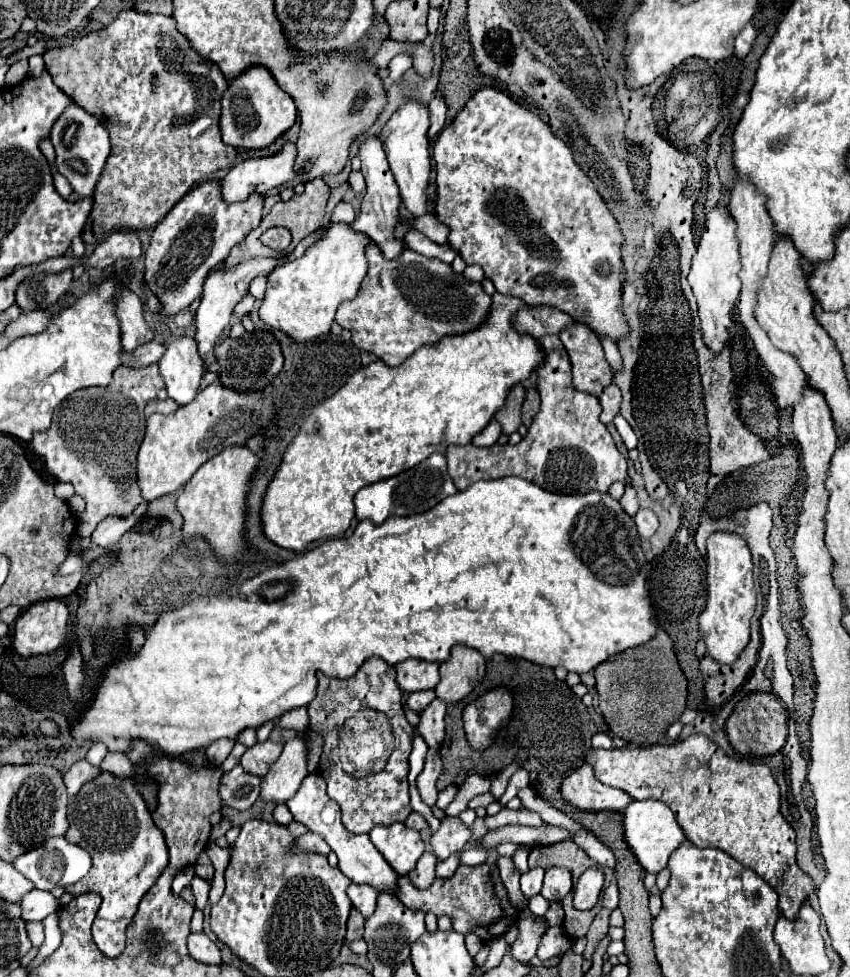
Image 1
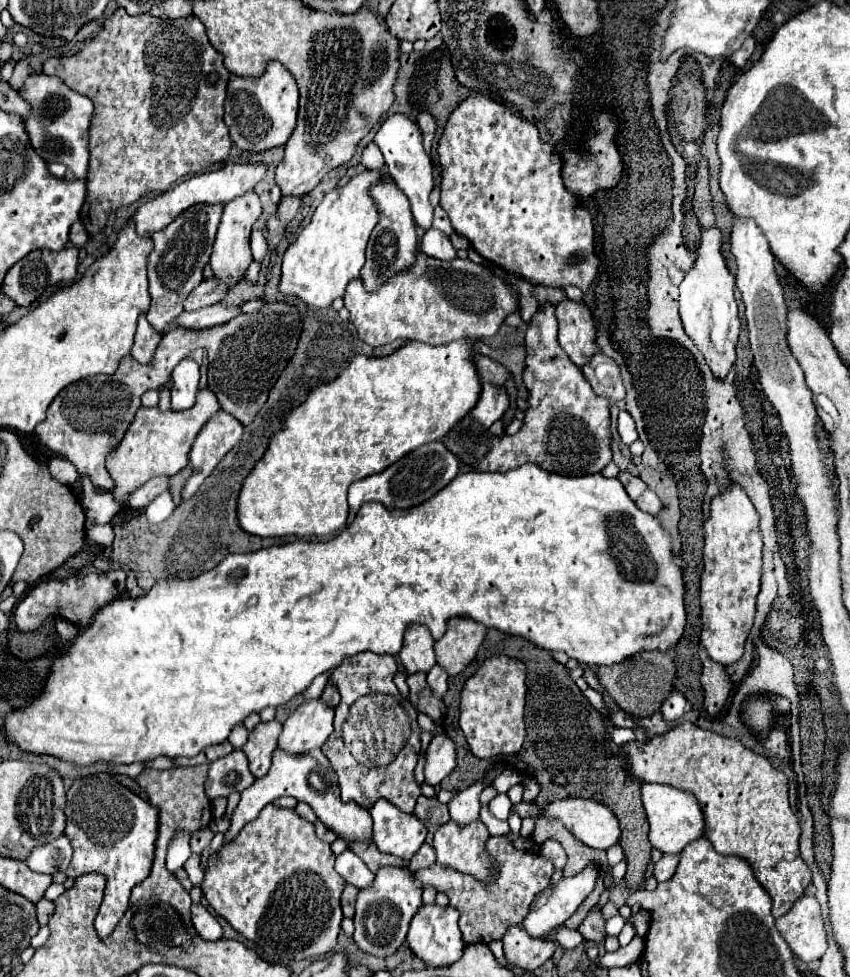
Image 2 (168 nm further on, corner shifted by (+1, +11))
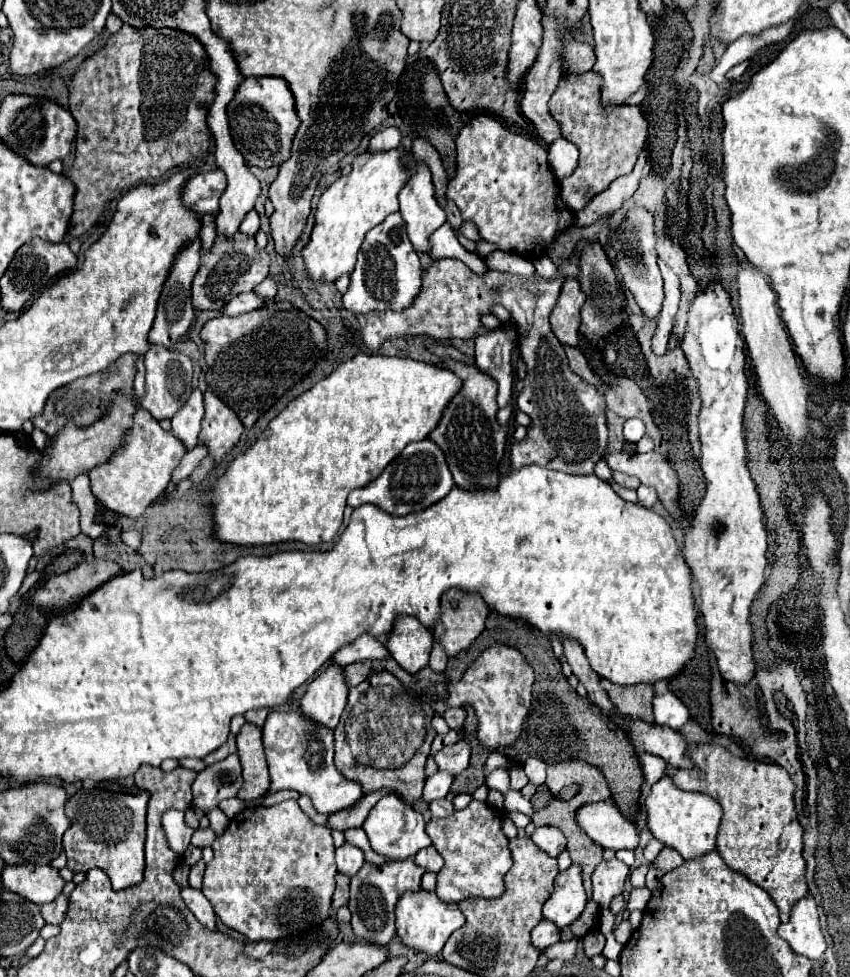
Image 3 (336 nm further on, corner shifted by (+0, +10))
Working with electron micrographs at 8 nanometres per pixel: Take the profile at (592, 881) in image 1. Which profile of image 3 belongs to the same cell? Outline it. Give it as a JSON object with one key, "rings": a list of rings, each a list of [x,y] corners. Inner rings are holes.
{"rings":[[[571,865],[555,877],[555,889],[543,905],[543,917],[563,929],[581,915],[585,903],[587,895],[581,883],[581,867]]]}

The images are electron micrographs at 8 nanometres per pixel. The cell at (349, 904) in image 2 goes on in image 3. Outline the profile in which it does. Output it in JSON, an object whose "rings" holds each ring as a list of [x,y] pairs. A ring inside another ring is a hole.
{"rings":[[[337,873],[337,889],[333,895],[333,909],[347,905],[347,901],[349,901],[349,877]]]}

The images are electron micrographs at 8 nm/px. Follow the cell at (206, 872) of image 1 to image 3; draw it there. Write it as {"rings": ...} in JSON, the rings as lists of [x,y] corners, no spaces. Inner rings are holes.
{"rings":[[[197,829],[195,833],[193,833],[193,839],[191,839],[191,845],[195,845],[195,847],[207,847],[207,845],[211,845],[213,841],[215,841],[215,833],[211,831],[211,829]]]}

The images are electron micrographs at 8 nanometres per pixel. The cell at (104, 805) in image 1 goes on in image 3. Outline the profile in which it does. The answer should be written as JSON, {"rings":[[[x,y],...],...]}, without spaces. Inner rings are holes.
{"rings":[[[79,789],[69,801],[67,801],[67,817],[71,819],[71,827],[63,835],[63,849],[67,853],[67,867],[73,873],[85,873],[91,867],[103,869],[115,891],[127,889],[129,885],[137,885],[143,881],[145,871],[145,817],[147,817],[147,803],[149,793],[141,791],[137,795],[123,795],[103,789]]]}

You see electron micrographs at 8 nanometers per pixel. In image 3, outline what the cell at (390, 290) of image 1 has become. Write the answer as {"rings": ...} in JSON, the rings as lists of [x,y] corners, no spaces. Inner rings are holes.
{"rings":[[[443,259],[443,261],[433,261],[423,271],[421,293],[415,297],[413,305],[409,305],[407,309],[403,309],[403,311],[373,311],[373,313],[365,313],[365,315],[357,313],[355,317],[357,317],[359,327],[361,327],[363,345],[371,351],[377,351],[385,339],[421,337],[421,339],[431,339],[435,343],[443,343],[445,339],[475,339],[483,327],[481,317],[487,315],[493,305],[503,305],[521,329],[521,349],[525,351],[527,377],[525,377],[525,387],[523,387],[521,395],[517,397],[517,407],[531,417],[527,437],[511,447],[511,467],[521,469],[525,465],[537,463],[539,467],[555,469],[555,471],[563,471],[563,473],[571,473],[571,475],[591,475],[597,461],[607,451],[605,399],[597,387],[587,385],[577,373],[573,373],[569,369],[565,349],[551,331],[549,315],[557,303],[559,289],[563,285],[563,281],[565,281],[563,273],[559,273],[551,281],[543,279],[539,275],[523,279],[523,277],[515,277],[509,273],[497,273],[497,271],[487,271],[481,277],[457,259]]]}

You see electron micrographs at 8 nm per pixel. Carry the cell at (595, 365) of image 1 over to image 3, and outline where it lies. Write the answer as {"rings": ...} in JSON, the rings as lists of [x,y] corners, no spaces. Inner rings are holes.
{"rings":[[[567,279],[561,287],[559,301],[551,313],[551,329],[563,345],[575,347],[579,341],[579,311],[585,303],[585,293],[577,279]]]}

